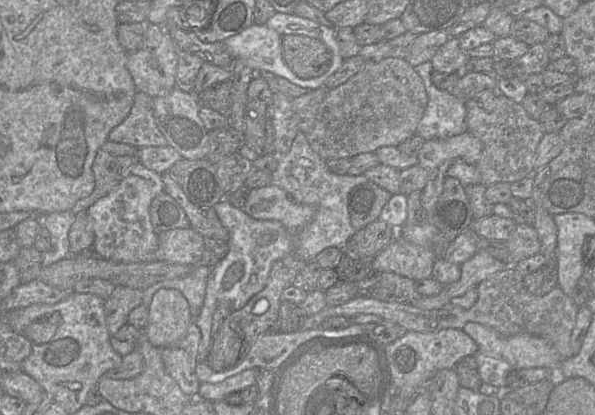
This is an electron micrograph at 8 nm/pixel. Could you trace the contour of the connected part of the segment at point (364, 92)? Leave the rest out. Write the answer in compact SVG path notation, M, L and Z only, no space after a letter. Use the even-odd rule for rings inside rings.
M387 57L379 62L365 62L361 70L345 83L327 90L306 137L312 149L324 160L353 158L361 153L375 152L381 147L398 146L416 134L427 103L423 80L406 59Z

